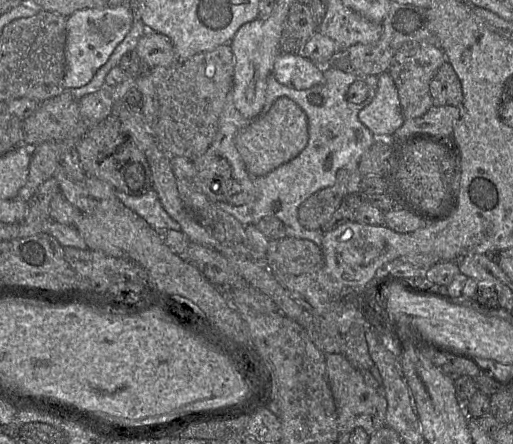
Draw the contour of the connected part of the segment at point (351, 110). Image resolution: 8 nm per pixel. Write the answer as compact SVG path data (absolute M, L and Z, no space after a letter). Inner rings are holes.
M323 65L323 83L307 90L297 90L279 83L273 74L267 79L265 104L260 115L265 115L273 103L280 97L288 97L296 102L305 112L308 119L309 139L301 153L289 162L282 164L264 176L253 177L246 170L244 161L239 154L235 138L237 134L252 123L235 107L232 89L228 92L223 110L219 117L218 129L211 146L219 151L230 163L233 178L242 190L254 199L247 204L236 206L228 202L216 203L225 212L234 216L240 223L247 226L257 224L266 216L274 216L281 220L286 229L287 237L307 239L322 249L324 232L320 229L310 230L302 226L298 220L298 208L310 196L335 184L340 170L347 170L351 178L347 184L347 194L359 194L362 176L357 171L358 163L364 152L377 140L374 134L361 123L359 112L366 107L376 94L377 85L370 85L365 101L354 104L347 100L346 94L350 85L358 79L354 72L346 72L332 65ZM320 94L322 105L314 105L310 97Z

